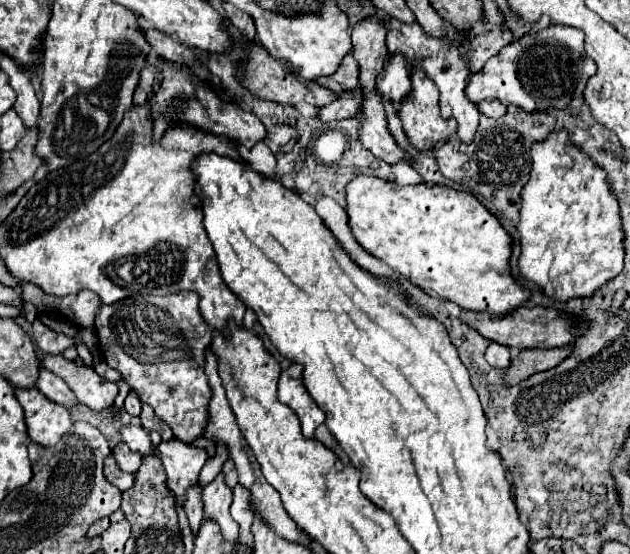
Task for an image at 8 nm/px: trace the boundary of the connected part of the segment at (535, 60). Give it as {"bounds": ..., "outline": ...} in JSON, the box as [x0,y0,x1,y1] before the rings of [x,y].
{"bounds":[465,25,595,117],"outline":[[[549,25],[537,33],[525,33],[521,39],[513,39],[505,45],[479,73],[471,75],[465,93],[473,103],[481,101],[479,111],[487,117],[505,115],[509,103],[529,113],[543,109],[565,109],[575,95],[579,97],[583,93],[593,73],[595,61],[585,55],[583,33],[565,25]]]}

